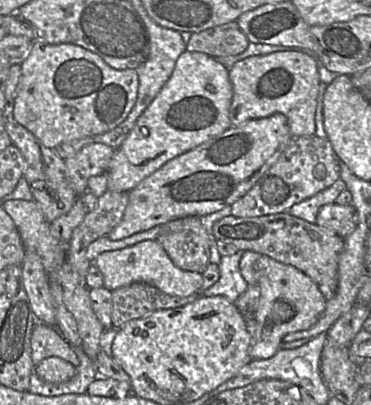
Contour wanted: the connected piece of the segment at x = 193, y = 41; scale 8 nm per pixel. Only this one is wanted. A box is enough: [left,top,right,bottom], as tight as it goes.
[186,20,249,58]

